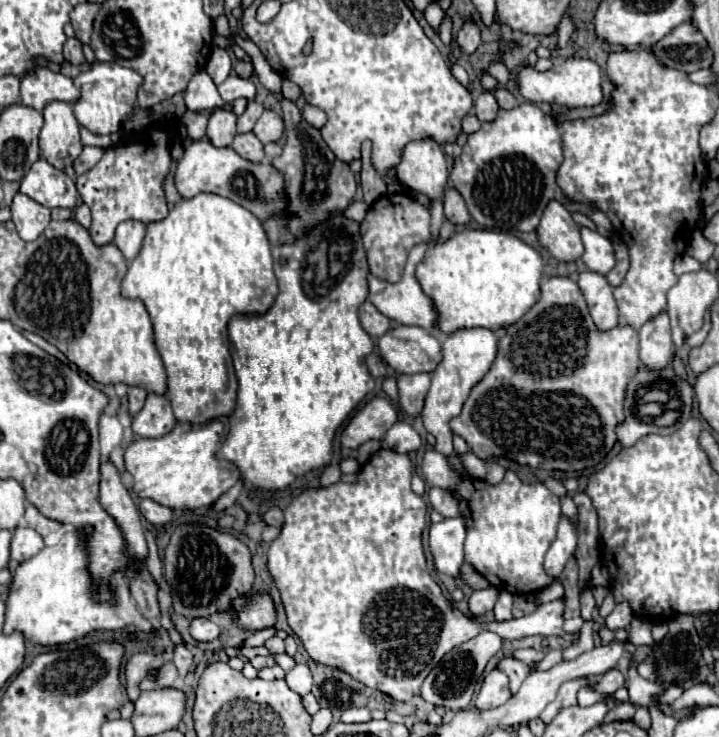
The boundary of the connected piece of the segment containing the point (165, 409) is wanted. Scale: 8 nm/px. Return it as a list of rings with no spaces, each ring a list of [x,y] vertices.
[[[150,393],[144,409],[134,417],[132,429],[138,437],[162,437],[170,433],[176,423],[168,397]]]

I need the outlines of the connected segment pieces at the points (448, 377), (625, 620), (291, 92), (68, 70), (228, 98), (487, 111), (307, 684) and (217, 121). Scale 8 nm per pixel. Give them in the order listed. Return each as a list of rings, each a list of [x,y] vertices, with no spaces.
[[[460,329],[460,331],[452,333],[452,335],[448,335],[444,339],[444,343],[442,343],[442,361],[432,371],[432,385],[430,385],[430,391],[428,391],[426,399],[424,399],[424,407],[422,407],[424,427],[428,429],[428,433],[432,433],[436,437],[434,449],[438,453],[458,457],[458,461],[464,465],[468,475],[478,477],[478,479],[486,477],[488,463],[484,463],[472,451],[468,451],[464,455],[458,455],[454,451],[450,419],[456,417],[462,411],[462,405],[464,405],[470,389],[488,373],[488,369],[490,369],[490,365],[492,365],[492,361],[496,357],[496,347],[498,347],[498,339],[494,337],[494,333],[490,329]]]
[[[618,603],[616,609],[606,617],[606,627],[608,627],[610,631],[628,629],[632,617],[634,617],[634,613],[632,613],[630,605],[628,605],[628,603]]]
[[[284,79],[284,83],[282,83],[282,93],[284,93],[284,97],[286,97],[286,99],[296,101],[296,99],[302,95],[302,89],[300,89],[296,83],[292,83],[292,81]]]
[[[64,61],[64,63],[60,65],[60,71],[62,71],[64,75],[68,75],[68,77],[76,77],[78,73],[90,69],[90,65],[91,63],[85,62],[84,64],[78,65],[78,67],[76,67],[76,65],[72,65],[72,63],[68,63],[68,61]]]
[[[236,73],[230,75],[222,85],[218,85],[218,91],[220,91],[220,95],[222,95],[222,99],[224,99],[226,103],[232,103],[234,99],[240,99],[240,97],[244,97],[244,99],[250,101],[250,99],[254,99],[254,95],[256,95],[254,83],[252,83],[250,79],[238,77]]]
[[[484,91],[484,93],[476,99],[474,109],[476,109],[476,117],[478,117],[480,121],[494,121],[500,107],[498,107],[498,101],[496,101],[494,93],[492,93],[492,91]]]
[[[296,665],[294,669],[290,669],[286,673],[286,683],[298,695],[310,693],[310,689],[312,689],[312,673],[310,673],[308,665]]]
[[[214,109],[208,121],[208,139],[216,147],[232,145],[236,135],[236,115],[230,109]]]

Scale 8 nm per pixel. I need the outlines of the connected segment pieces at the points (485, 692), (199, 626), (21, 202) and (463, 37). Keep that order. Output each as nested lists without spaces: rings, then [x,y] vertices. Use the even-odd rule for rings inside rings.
[[[492,669],[482,683],[482,689],[476,697],[476,707],[478,709],[494,709],[498,705],[504,705],[512,697],[510,685],[508,685],[508,675]]]
[[[192,619],[192,625],[190,625],[190,635],[200,641],[200,643],[210,643],[214,639],[218,639],[220,635],[220,627],[210,621],[210,619]]]
[[[16,193],[10,205],[12,221],[24,241],[34,241],[50,223],[50,209],[32,201],[24,193]]]
[[[466,19],[462,29],[458,31],[456,41],[458,41],[458,45],[462,47],[464,53],[474,53],[476,47],[480,45],[480,25],[474,23],[472,19]]]

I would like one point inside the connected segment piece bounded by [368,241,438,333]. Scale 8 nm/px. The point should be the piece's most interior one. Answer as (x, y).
(405, 301)

